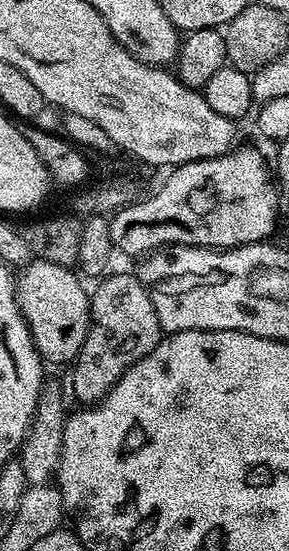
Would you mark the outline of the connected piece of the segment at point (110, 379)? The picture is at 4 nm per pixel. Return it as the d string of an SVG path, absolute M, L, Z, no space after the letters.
M112 273L103 276L97 282L99 285L90 293L90 330L84 339L84 347L80 347L77 357L72 362L72 368L69 370L69 372L71 371L70 389L74 392L75 399L82 401L78 403L86 407L103 401L108 395L108 391L112 391L115 383L137 361L144 359L144 355L151 353L164 336L160 327L160 319L156 319L149 288L143 285L137 276L130 274L129 277L126 273Z

